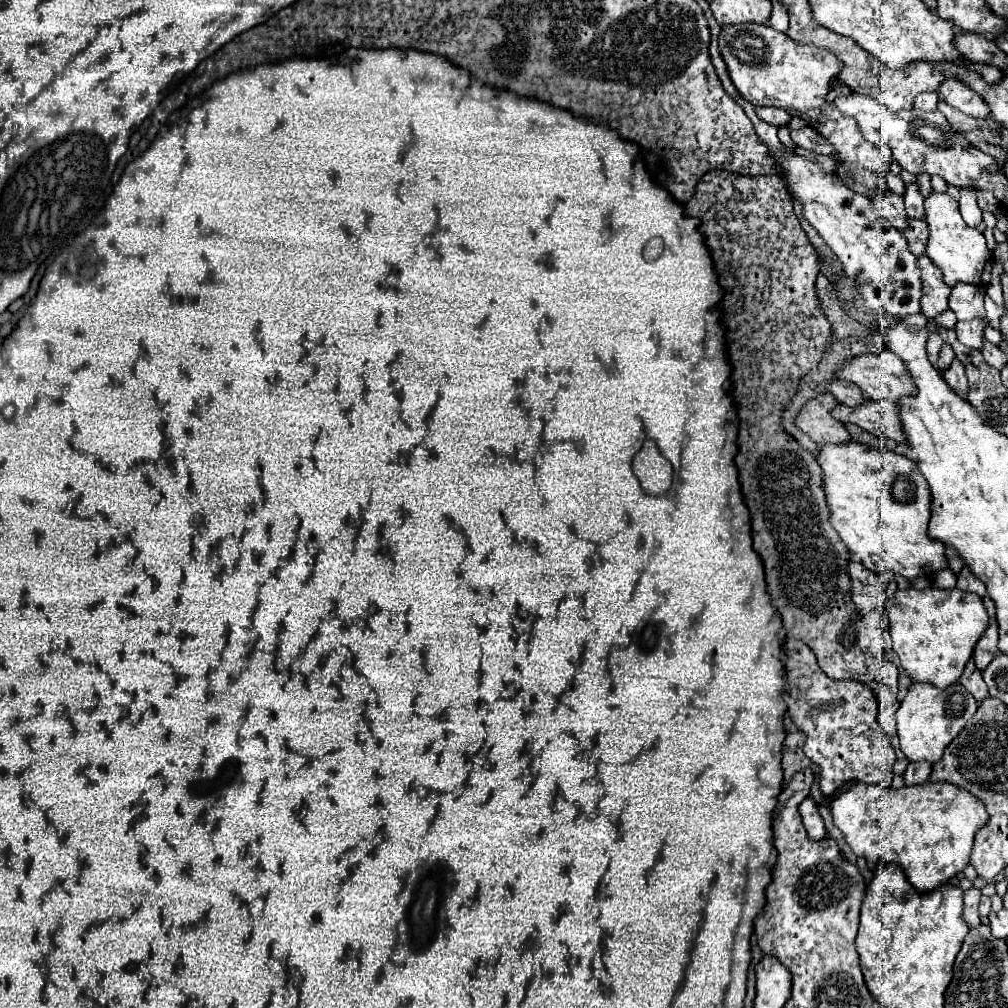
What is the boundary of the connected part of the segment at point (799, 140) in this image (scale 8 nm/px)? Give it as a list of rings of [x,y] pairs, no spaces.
[[[805,127],[799,131],[791,131],[791,139],[801,149],[813,151],[817,155],[833,155],[833,145],[829,145],[829,141],[825,141],[825,137],[821,137],[815,129]]]

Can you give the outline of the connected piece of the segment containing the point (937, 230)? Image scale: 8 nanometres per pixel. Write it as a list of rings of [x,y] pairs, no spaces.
[[[931,193],[925,199],[925,221],[929,225],[929,243],[927,243],[927,255],[933,259],[937,267],[943,271],[943,279],[949,287],[955,287],[957,283],[971,283],[971,285],[985,285],[989,281],[991,273],[991,253],[985,245],[985,237],[981,231],[971,229],[961,213],[957,201],[949,197],[949,193]]]

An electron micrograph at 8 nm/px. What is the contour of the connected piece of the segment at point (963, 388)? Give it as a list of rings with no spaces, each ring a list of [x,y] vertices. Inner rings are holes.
[[[953,361],[951,367],[945,371],[945,381],[947,385],[961,397],[961,399],[967,399],[967,391],[969,391],[969,385],[967,385],[967,375],[965,375],[965,369],[961,365],[961,361]]]

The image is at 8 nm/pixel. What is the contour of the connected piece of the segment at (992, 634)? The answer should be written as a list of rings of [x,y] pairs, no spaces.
[[[991,619],[989,621],[989,627],[985,631],[985,635],[979,639],[979,643],[975,645],[975,655],[973,655],[973,661],[977,665],[977,669],[985,669],[997,655],[999,655],[999,649],[997,649],[997,621]]]

